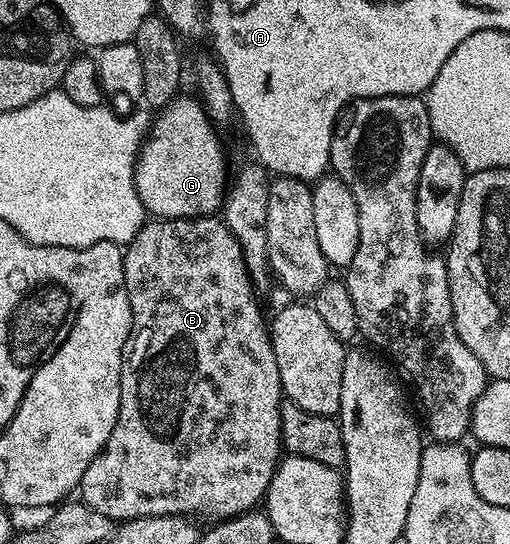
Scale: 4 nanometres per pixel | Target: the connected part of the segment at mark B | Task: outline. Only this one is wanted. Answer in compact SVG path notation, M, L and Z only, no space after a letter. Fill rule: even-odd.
M200 215L186 219L151 219L144 224L140 233L128 241L123 254L125 267L125 291L129 295L131 308L131 334L127 337L127 346L123 349L121 367L121 407L113 435L105 447L89 463L89 471L81 479L78 496L93 511L101 511L112 523L132 521L138 517L164 517L165 515L196 515L208 509L211 513L220 513L220 518L237 517L241 513L252 512L255 505L267 496L267 488L279 466L284 452L281 435L281 407L284 403L283 384L277 371L277 355L271 346L269 325L263 322L263 313L259 310L257 290L251 283L251 276L245 267L245 259L237 239L229 227L218 216Z

